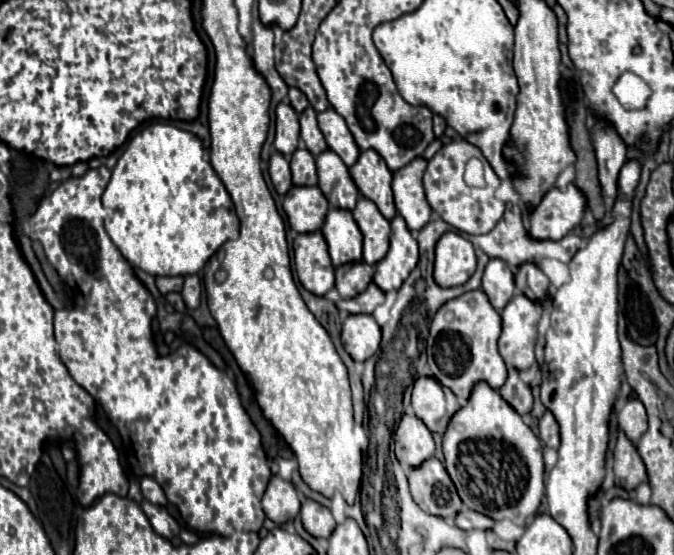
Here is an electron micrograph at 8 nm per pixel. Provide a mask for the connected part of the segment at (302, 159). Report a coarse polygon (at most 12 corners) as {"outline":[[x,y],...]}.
{"outline":[[308,150],[290,160],[294,186],[316,186],[316,164]]}

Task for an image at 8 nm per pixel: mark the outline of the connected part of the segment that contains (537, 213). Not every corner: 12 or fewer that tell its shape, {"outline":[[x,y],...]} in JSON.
{"outline":[[570,182],[530,212],[530,236],[560,240],[580,226],[586,196]]}

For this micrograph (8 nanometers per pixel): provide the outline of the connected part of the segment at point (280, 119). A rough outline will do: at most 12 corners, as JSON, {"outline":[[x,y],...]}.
{"outline":[[288,102],[276,108],[274,148],[286,158],[300,140],[298,114]]}

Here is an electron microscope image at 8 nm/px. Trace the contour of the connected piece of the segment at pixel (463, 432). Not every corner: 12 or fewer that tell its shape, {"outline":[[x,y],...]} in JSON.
{"outline":[[486,382],[444,434],[462,502],[524,526],[544,498],[538,436]]}

